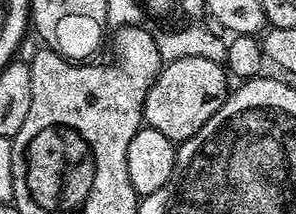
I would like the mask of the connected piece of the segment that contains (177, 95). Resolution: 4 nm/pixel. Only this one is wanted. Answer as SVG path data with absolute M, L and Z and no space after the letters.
M182 58L167 62L146 95L144 125L162 131L171 141L188 141L204 126L206 119L222 107L230 92L228 81L225 66L210 59Z

